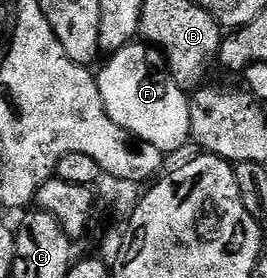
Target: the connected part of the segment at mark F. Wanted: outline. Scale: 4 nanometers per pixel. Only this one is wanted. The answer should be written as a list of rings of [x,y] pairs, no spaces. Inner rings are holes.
[[[142,41],[130,43],[124,49],[113,52],[106,64],[101,64],[102,72],[97,72],[98,88],[100,97],[104,101],[104,109],[116,125],[129,131],[135,140],[143,139],[156,145],[164,153],[180,149],[185,143],[191,142],[190,138],[190,101],[187,92],[177,87],[176,81],[163,66],[164,58],[160,50],[147,45]]]

